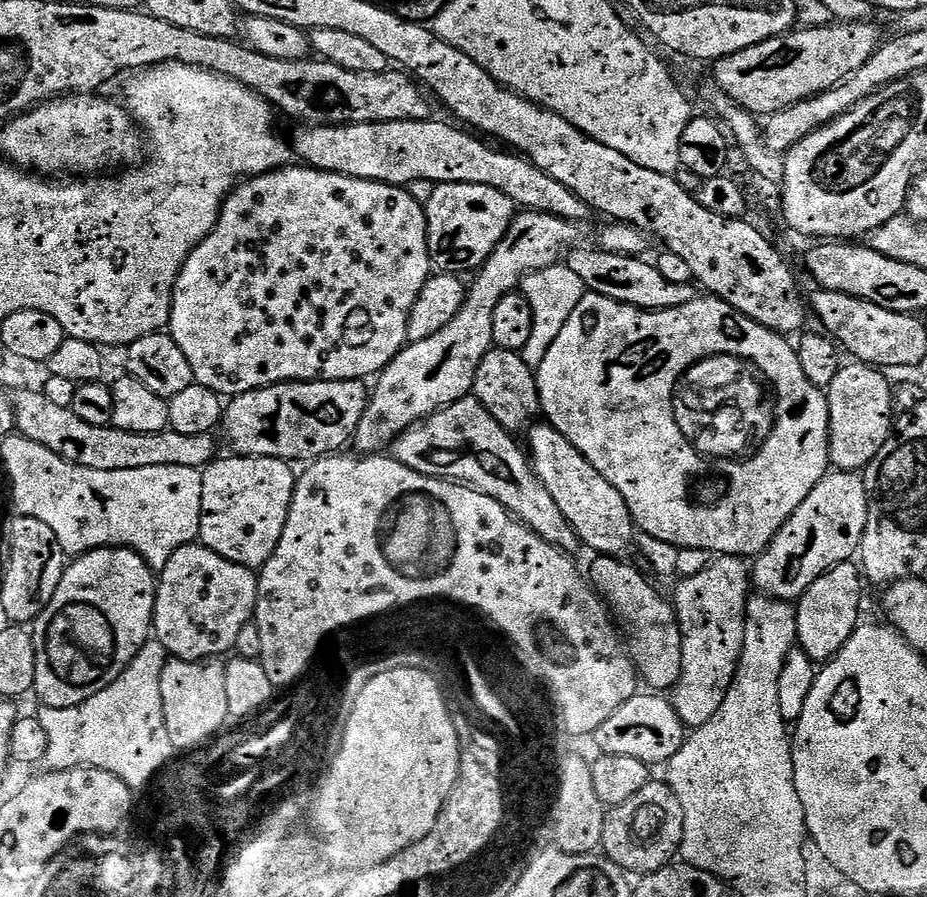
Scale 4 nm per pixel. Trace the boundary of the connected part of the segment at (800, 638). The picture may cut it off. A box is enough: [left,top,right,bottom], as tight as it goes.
[796,563,864,662]

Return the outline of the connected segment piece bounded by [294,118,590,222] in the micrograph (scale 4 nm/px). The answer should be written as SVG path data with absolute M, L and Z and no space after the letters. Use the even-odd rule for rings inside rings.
M433 118L381 124L304 126L296 136L294 152L304 159L301 161L307 167L350 178L397 186L407 186L419 180L429 180L435 184L490 186L506 194L506 198L510 198L520 210L550 214L569 222L577 222L576 220L584 220L590 216L588 204L582 202L578 194L566 190L562 182L550 178L550 174L538 170L538 166L534 166L523 156L510 150L495 152L491 148L493 145L485 142L479 135L452 124L443 124L439 118Z

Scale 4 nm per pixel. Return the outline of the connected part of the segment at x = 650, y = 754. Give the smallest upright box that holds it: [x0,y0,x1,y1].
[594,694,686,766]

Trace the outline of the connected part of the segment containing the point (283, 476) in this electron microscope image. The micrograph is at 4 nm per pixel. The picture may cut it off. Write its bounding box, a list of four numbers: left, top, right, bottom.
[199,456,297,570]

